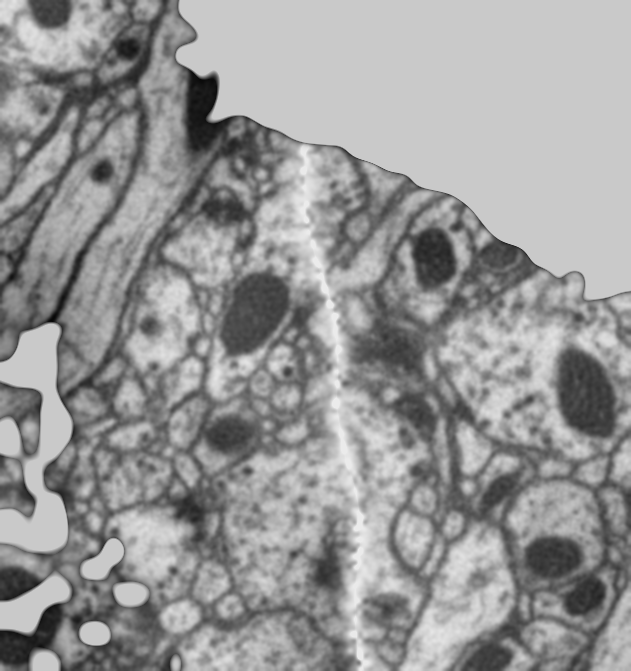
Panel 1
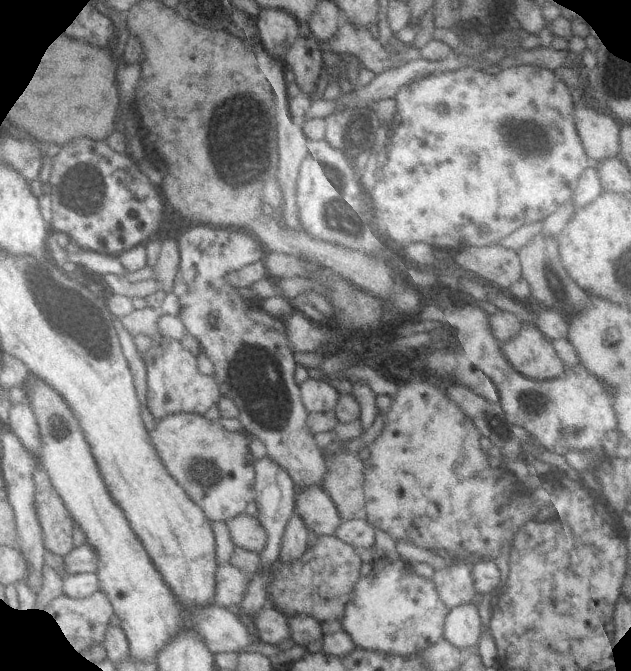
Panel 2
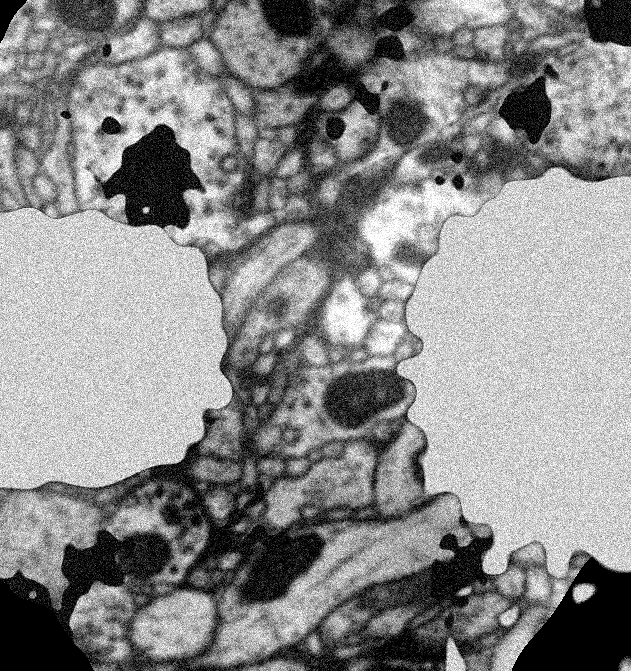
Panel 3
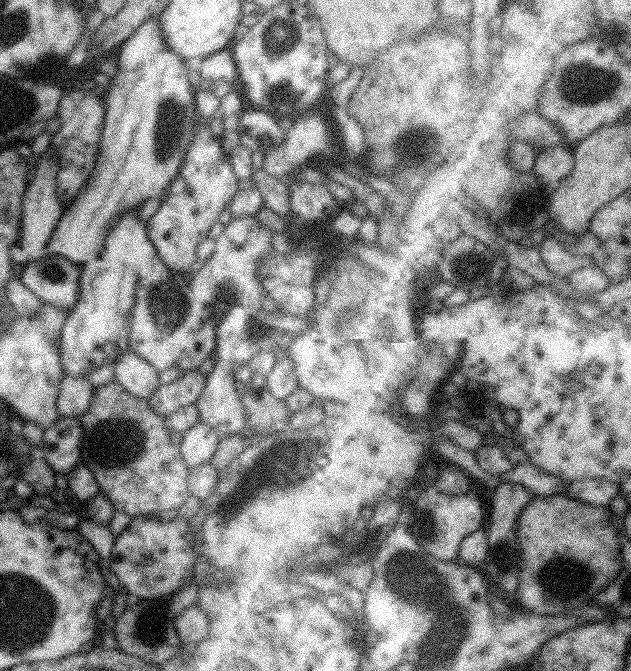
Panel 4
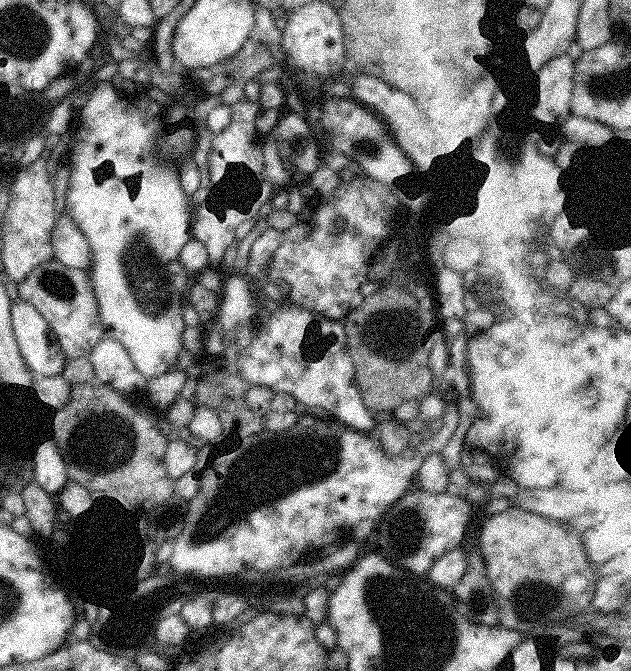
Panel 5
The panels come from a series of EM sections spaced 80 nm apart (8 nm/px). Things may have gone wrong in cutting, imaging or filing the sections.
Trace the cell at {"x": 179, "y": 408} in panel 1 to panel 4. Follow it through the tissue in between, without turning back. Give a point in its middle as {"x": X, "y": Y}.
{"x": 198, "y": 442}

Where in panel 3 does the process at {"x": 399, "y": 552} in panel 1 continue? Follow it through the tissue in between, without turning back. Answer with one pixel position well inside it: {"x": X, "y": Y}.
{"x": 352, "y": 133}

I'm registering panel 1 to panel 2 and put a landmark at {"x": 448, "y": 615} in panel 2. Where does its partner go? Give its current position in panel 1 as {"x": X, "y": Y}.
{"x": 176, "y": 600}

